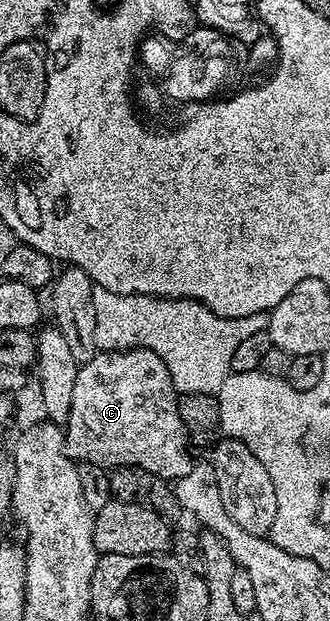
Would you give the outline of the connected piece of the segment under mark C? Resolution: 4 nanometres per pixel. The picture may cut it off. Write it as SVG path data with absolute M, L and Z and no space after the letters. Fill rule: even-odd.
M142 349L101 350L93 358L78 365L70 414L63 425L65 451L76 463L90 462L104 468L138 466L166 480L187 476L195 458L189 455L191 443L183 428L183 420L179 420L178 397L171 372L167 372L167 364L163 364L155 352Z

